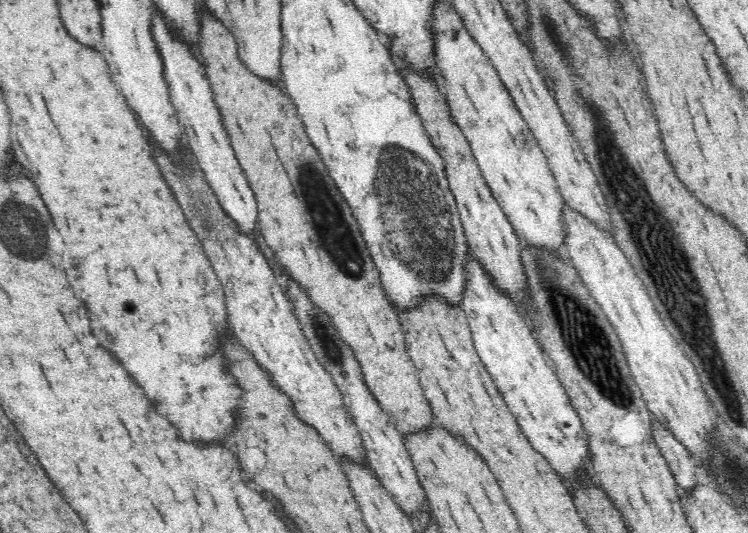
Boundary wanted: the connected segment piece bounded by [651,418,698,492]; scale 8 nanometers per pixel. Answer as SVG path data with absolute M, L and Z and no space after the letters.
M654 418L652 420L652 434L654 442L666 459L675 481L680 490L690 492L698 482L696 481L697 462L690 451L668 430Z

